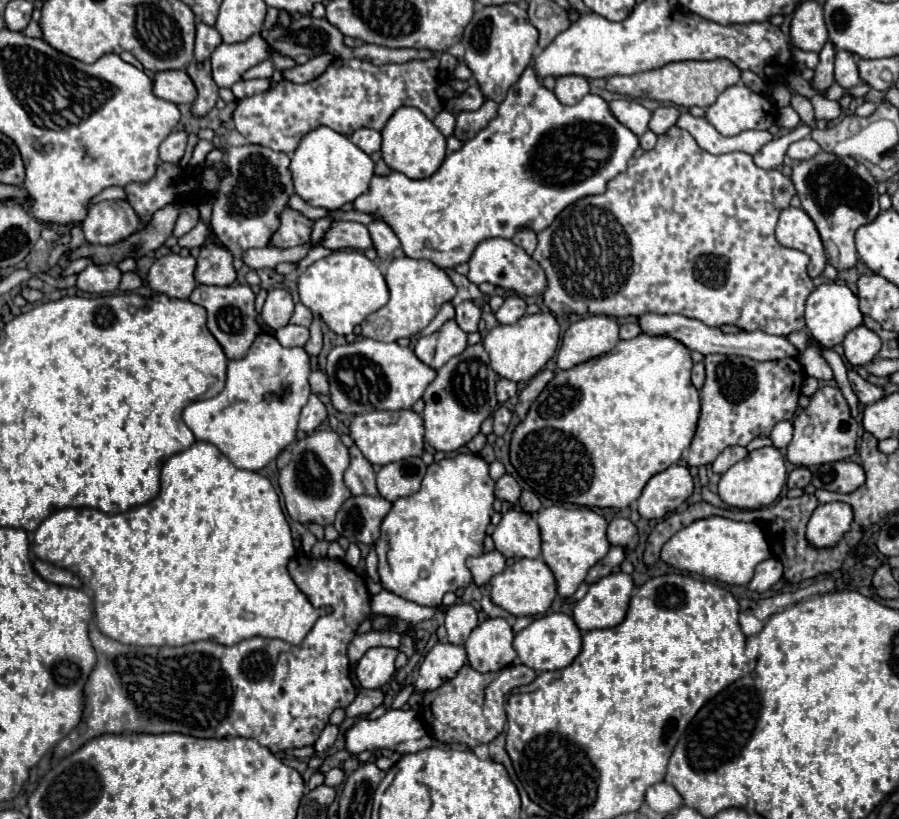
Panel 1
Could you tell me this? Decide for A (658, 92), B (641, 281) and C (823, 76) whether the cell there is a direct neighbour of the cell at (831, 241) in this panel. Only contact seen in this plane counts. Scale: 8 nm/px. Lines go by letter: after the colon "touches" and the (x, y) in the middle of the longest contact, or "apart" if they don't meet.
A: apart
B: touches (792, 183)
C: apart

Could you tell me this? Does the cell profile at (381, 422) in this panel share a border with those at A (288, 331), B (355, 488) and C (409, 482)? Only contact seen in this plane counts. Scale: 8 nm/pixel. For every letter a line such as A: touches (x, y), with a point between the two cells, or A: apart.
A: apart
B: touches (364, 456)
C: touches (399, 460)

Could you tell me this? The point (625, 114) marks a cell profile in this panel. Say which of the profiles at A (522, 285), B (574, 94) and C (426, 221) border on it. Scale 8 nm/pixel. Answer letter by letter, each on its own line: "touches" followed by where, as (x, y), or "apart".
A: apart
B: apart
C: touches (619, 121)

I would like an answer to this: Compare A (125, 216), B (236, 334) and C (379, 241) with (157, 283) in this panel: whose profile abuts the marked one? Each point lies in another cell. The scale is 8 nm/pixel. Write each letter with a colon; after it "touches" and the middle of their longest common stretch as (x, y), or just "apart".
A: apart
B: touches (191, 292)
C: apart

